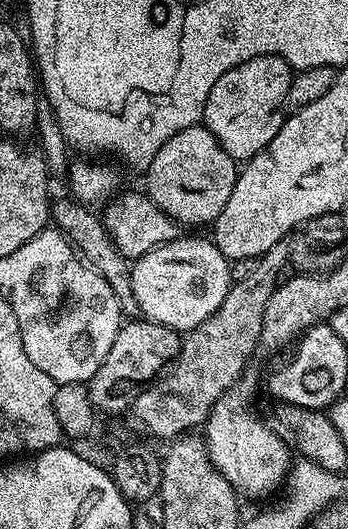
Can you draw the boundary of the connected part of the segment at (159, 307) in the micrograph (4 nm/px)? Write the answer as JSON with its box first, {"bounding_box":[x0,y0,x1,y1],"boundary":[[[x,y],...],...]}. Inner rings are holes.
{"bounding_box":[130,235,231,334],"boundary":[[[180,235],[178,238],[165,242],[130,265],[132,296],[139,307],[138,315],[144,320],[151,320],[180,334],[186,334],[195,328],[205,318],[217,311],[221,302],[225,302],[225,294],[231,289],[231,264],[221,254],[214,239],[202,240],[199,236]]]}

